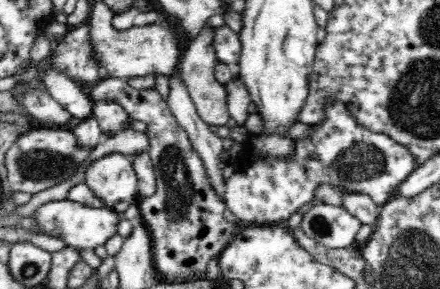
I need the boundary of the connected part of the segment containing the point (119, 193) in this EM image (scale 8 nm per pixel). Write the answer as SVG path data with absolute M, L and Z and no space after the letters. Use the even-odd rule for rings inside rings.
M119 153L102 156L86 170L83 183L103 206L113 208L117 202L131 203L139 198L130 156Z

